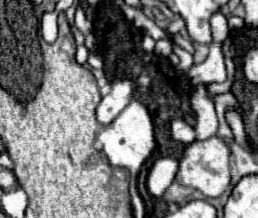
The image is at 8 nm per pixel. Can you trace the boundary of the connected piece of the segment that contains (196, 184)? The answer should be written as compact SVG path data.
M210 136L208 140L194 140L184 146L182 158L178 160L176 182L188 188L200 190L206 198L218 198L230 186L230 148L228 144L218 138Z

